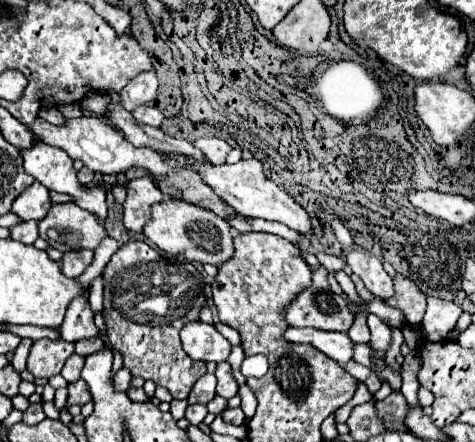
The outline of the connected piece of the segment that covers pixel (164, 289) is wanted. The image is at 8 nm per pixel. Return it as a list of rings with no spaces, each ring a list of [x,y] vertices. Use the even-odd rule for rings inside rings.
[[[129,241],[107,263],[103,271],[103,281],[103,319],[107,327],[107,338],[123,355],[123,367],[127,367],[133,377],[151,379],[155,381],[155,385],[169,389],[175,399],[187,399],[195,381],[205,375],[205,363],[193,361],[181,349],[179,331],[185,323],[199,319],[201,303],[205,303],[205,281],[201,271],[187,261],[165,261],[155,249],[151,249],[143,241]]]

